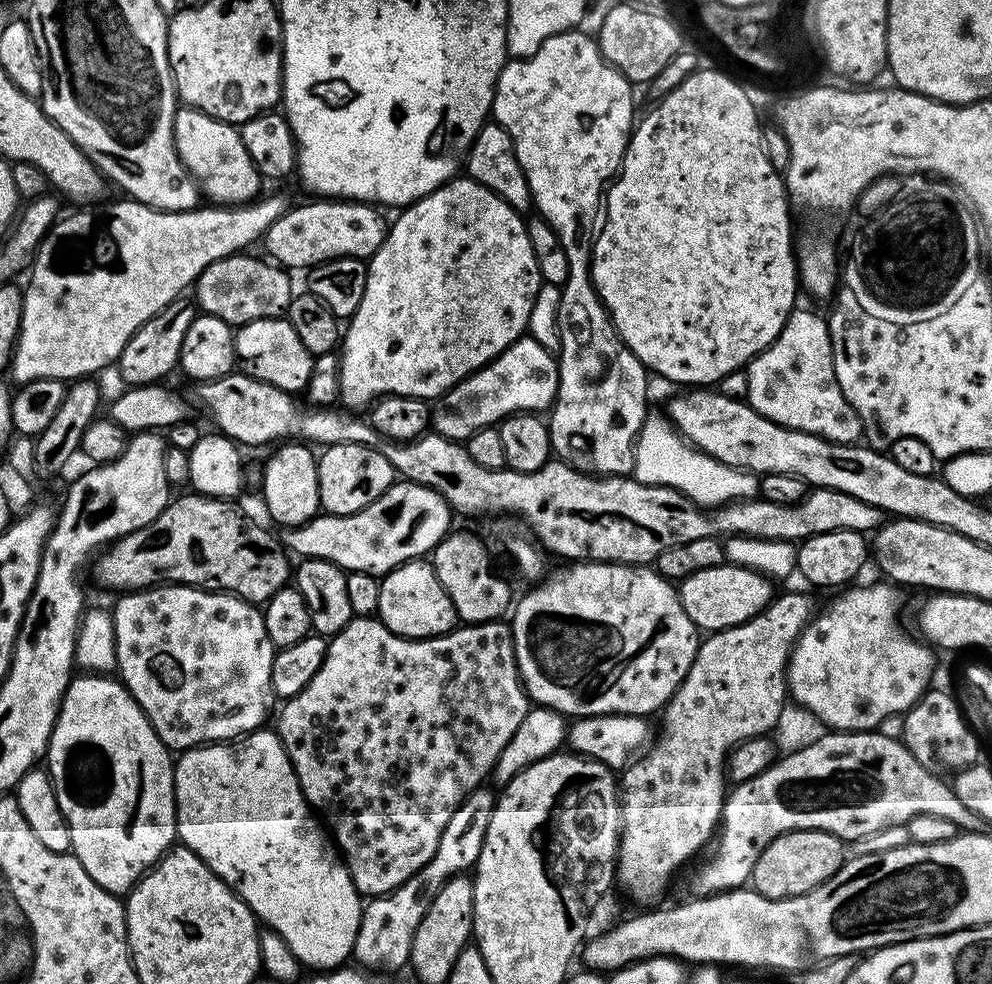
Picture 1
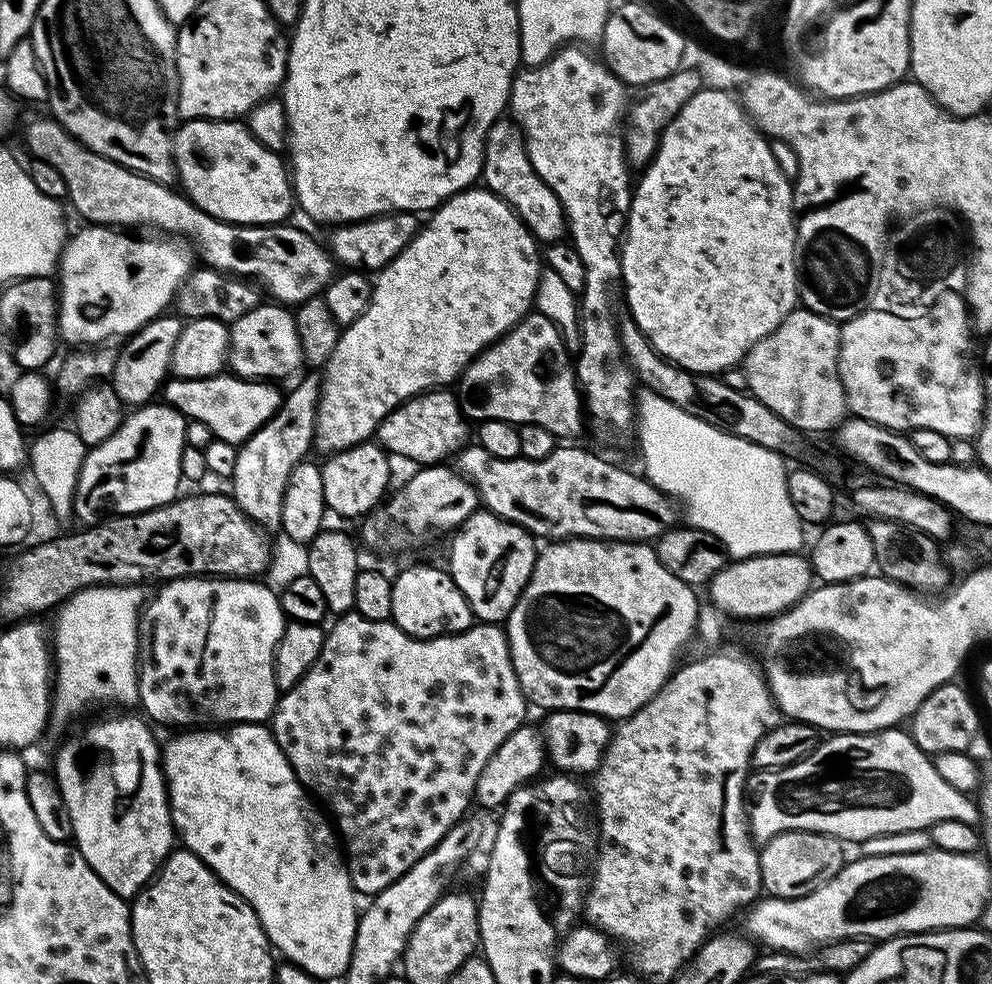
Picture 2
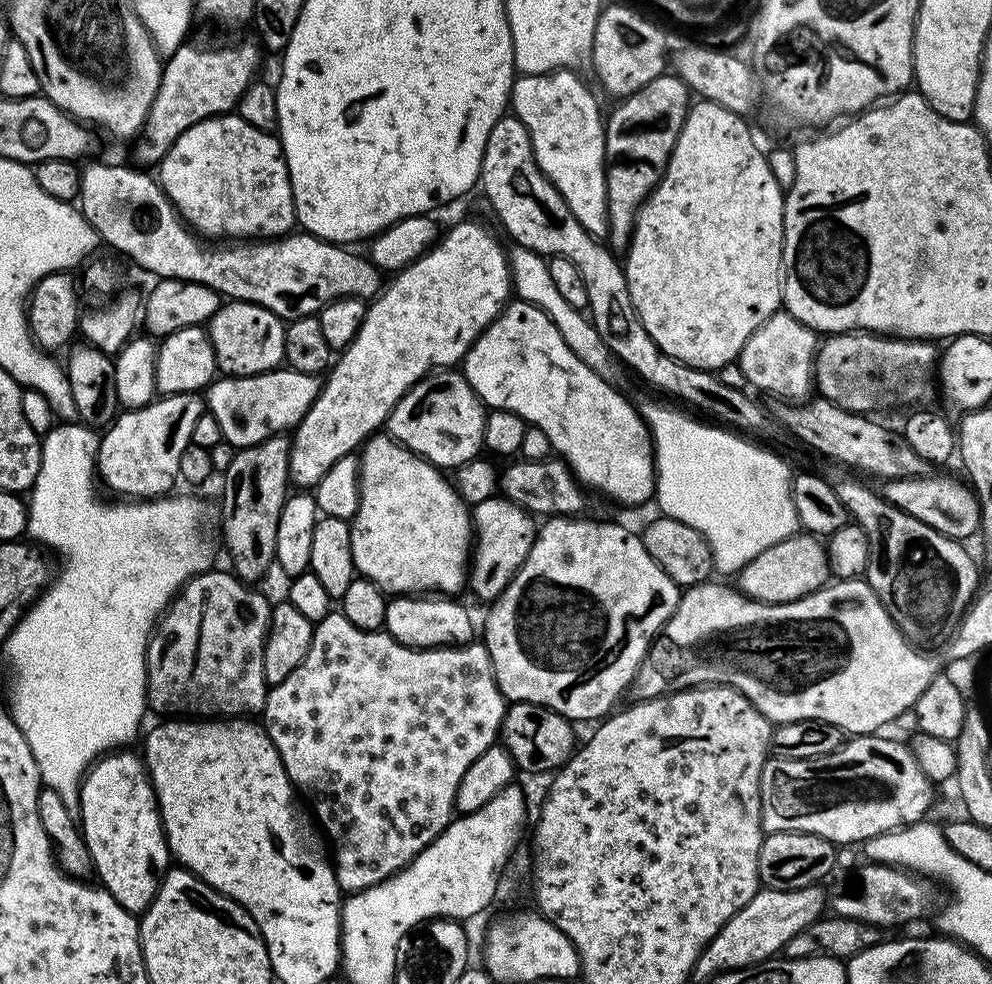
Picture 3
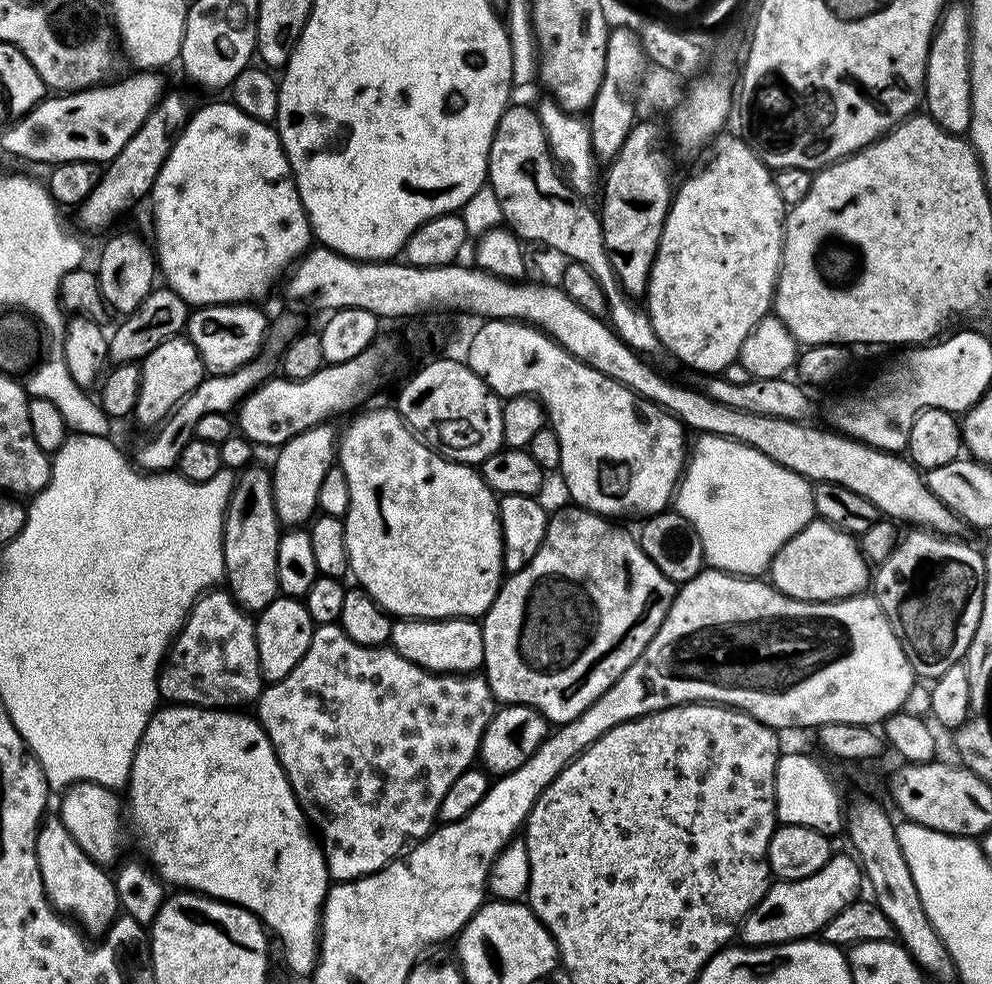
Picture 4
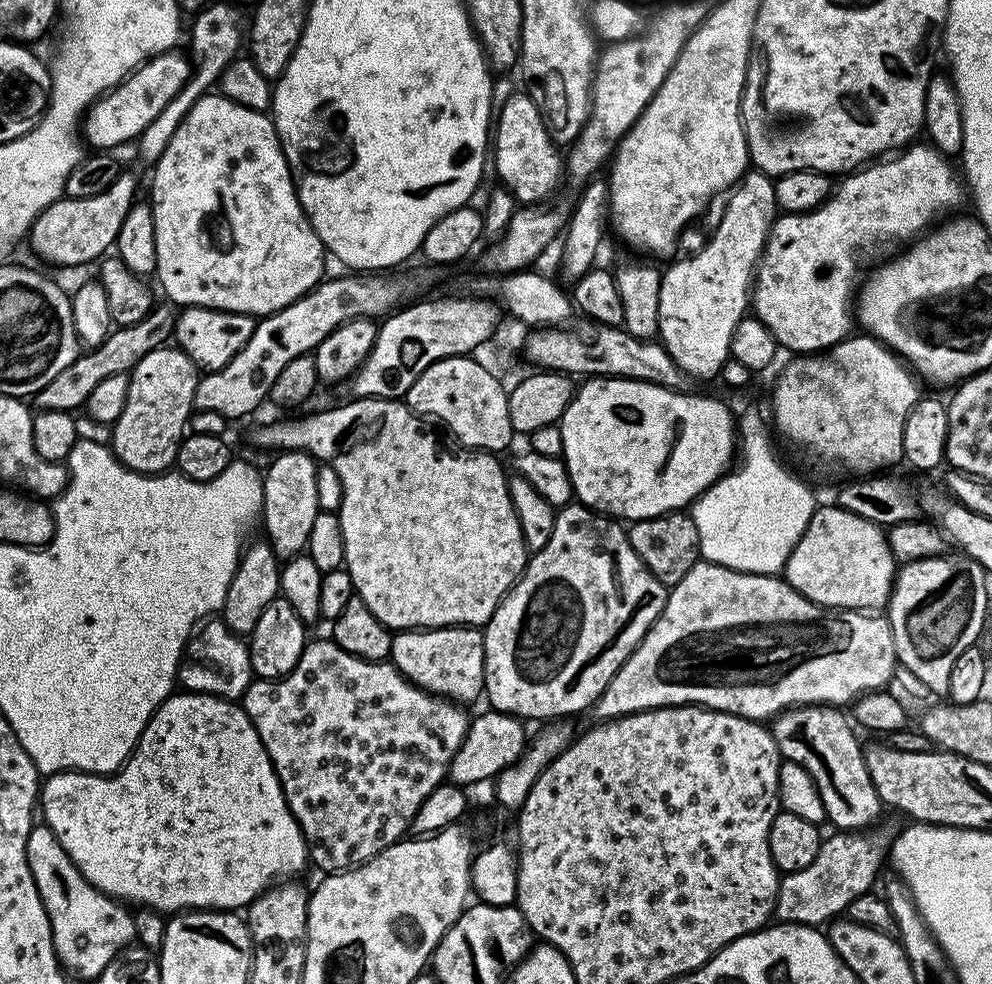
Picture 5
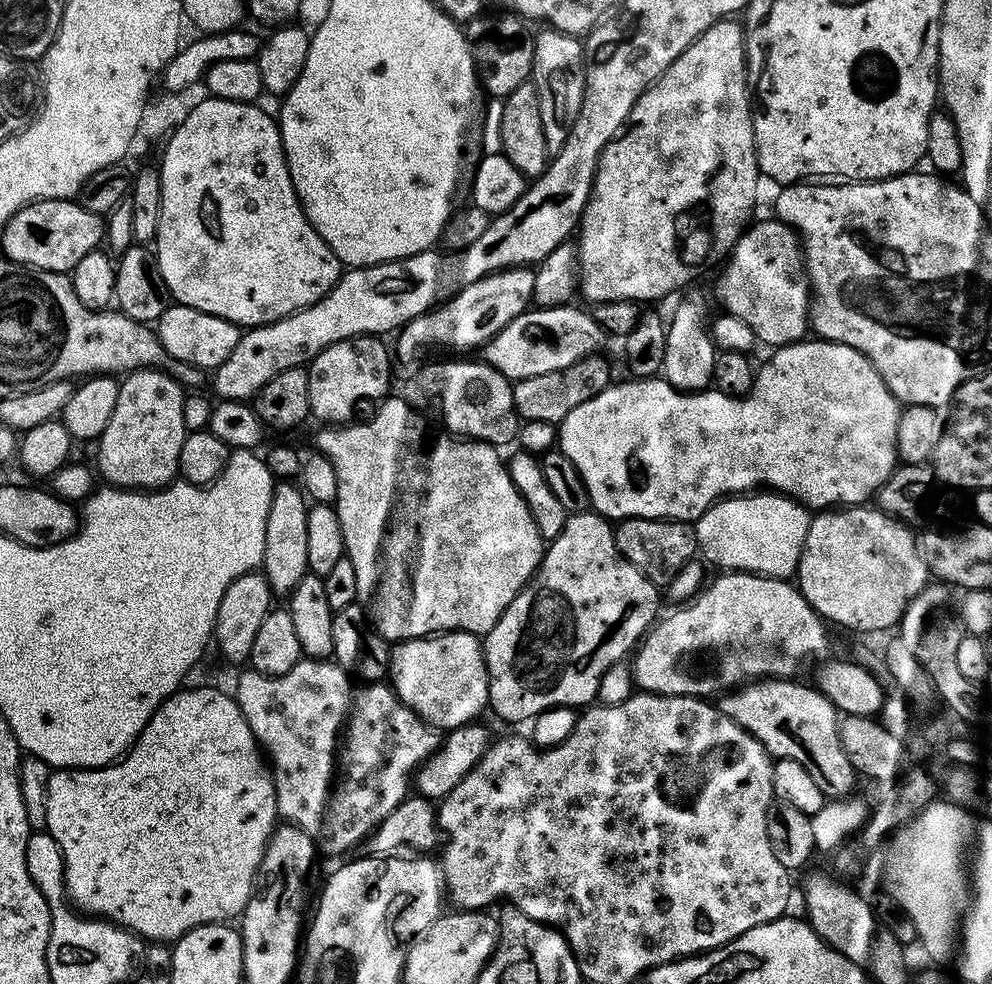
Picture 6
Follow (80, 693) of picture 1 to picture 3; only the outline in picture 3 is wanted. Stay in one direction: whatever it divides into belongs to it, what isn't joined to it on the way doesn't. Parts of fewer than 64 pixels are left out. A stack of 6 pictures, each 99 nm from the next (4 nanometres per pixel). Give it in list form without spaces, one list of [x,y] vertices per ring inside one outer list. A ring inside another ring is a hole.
[[[116,750],[97,759],[89,767],[78,788],[78,824],[82,829],[84,845],[88,847],[91,867],[100,875],[99,883],[119,904],[133,914],[143,914],[160,888],[162,873],[169,867],[170,844],[162,823],[162,812],[156,809],[154,785],[148,778],[144,761],[128,750]]]

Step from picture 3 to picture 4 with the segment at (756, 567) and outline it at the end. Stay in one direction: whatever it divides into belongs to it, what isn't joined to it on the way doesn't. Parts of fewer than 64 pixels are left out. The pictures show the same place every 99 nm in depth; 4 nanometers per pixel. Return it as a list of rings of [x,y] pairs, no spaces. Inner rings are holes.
[[[814,518],[778,550],[772,560],[770,583],[795,600],[845,600],[847,596],[863,593],[867,584],[869,587],[870,564],[853,533]]]

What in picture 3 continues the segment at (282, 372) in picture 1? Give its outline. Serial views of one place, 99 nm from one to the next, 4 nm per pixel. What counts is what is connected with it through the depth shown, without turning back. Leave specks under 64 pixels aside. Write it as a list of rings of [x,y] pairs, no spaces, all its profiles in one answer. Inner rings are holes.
[[[233,300],[221,303],[219,310],[209,318],[206,331],[216,355],[217,369],[224,376],[257,376],[263,372],[279,369],[285,363],[284,330],[286,324],[279,316],[257,304]]]

